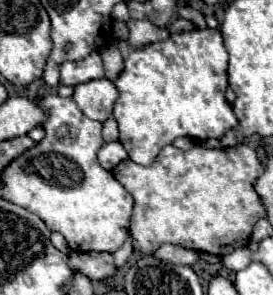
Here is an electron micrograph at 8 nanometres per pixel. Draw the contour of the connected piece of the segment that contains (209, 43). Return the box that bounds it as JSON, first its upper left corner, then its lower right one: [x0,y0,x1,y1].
[112,28,238,166]

